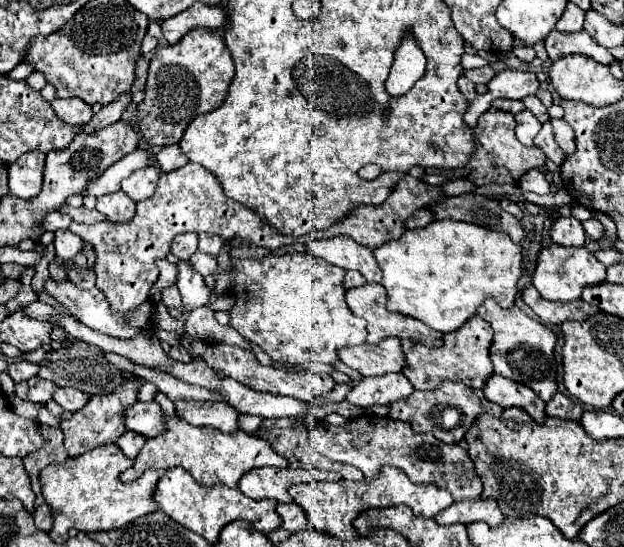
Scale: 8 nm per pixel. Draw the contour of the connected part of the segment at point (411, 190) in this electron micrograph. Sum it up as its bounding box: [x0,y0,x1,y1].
[324,175,444,249]

